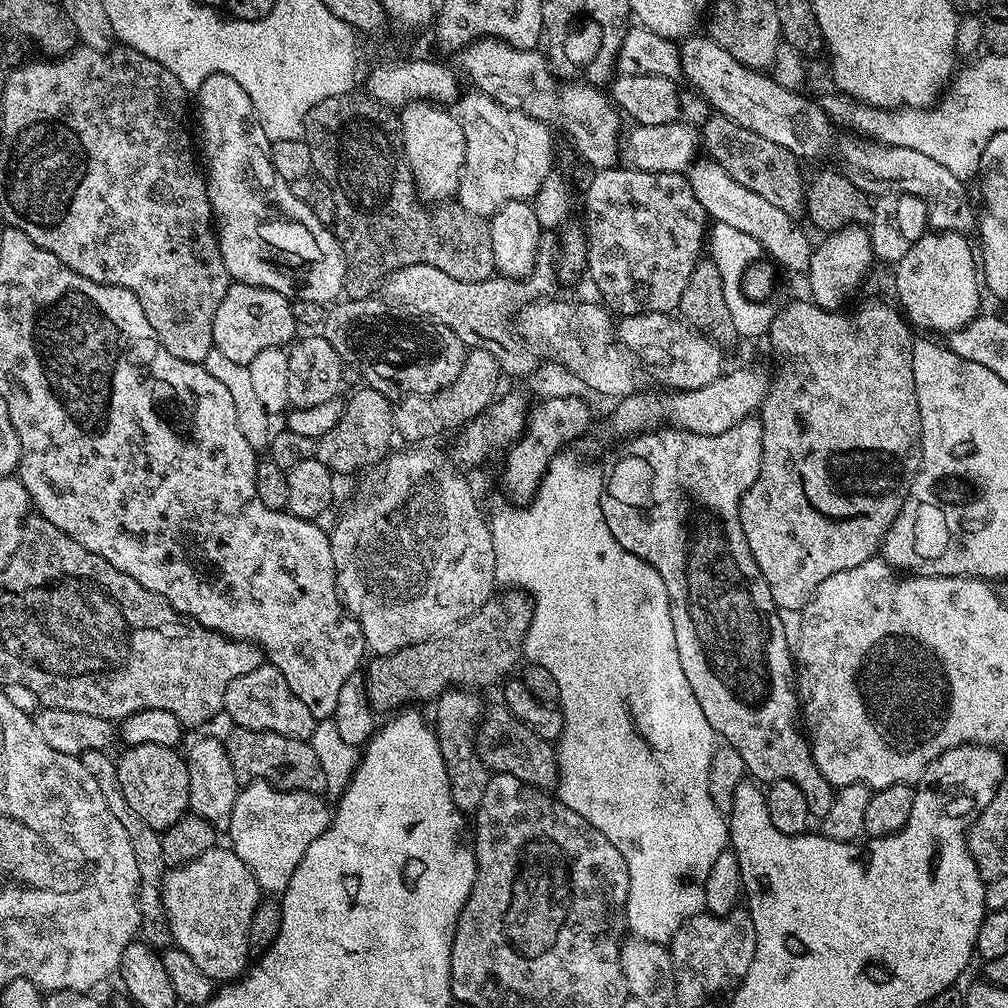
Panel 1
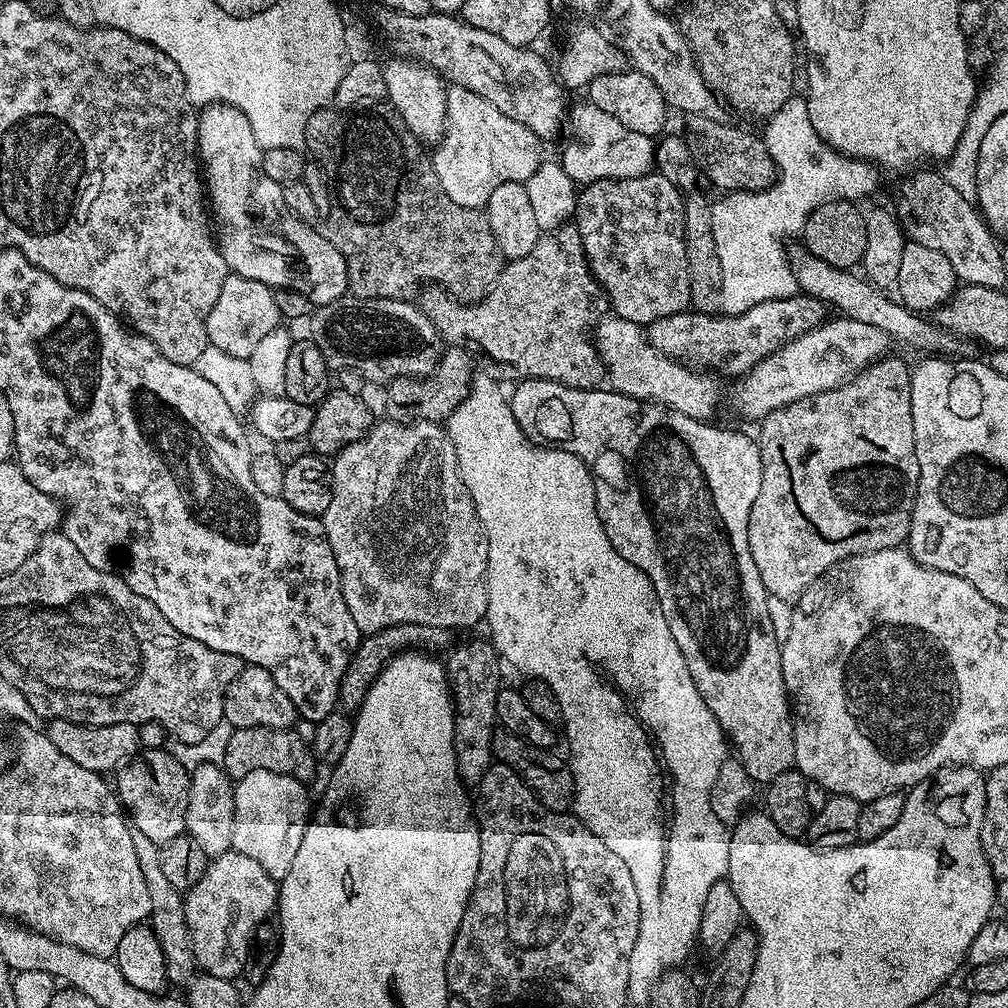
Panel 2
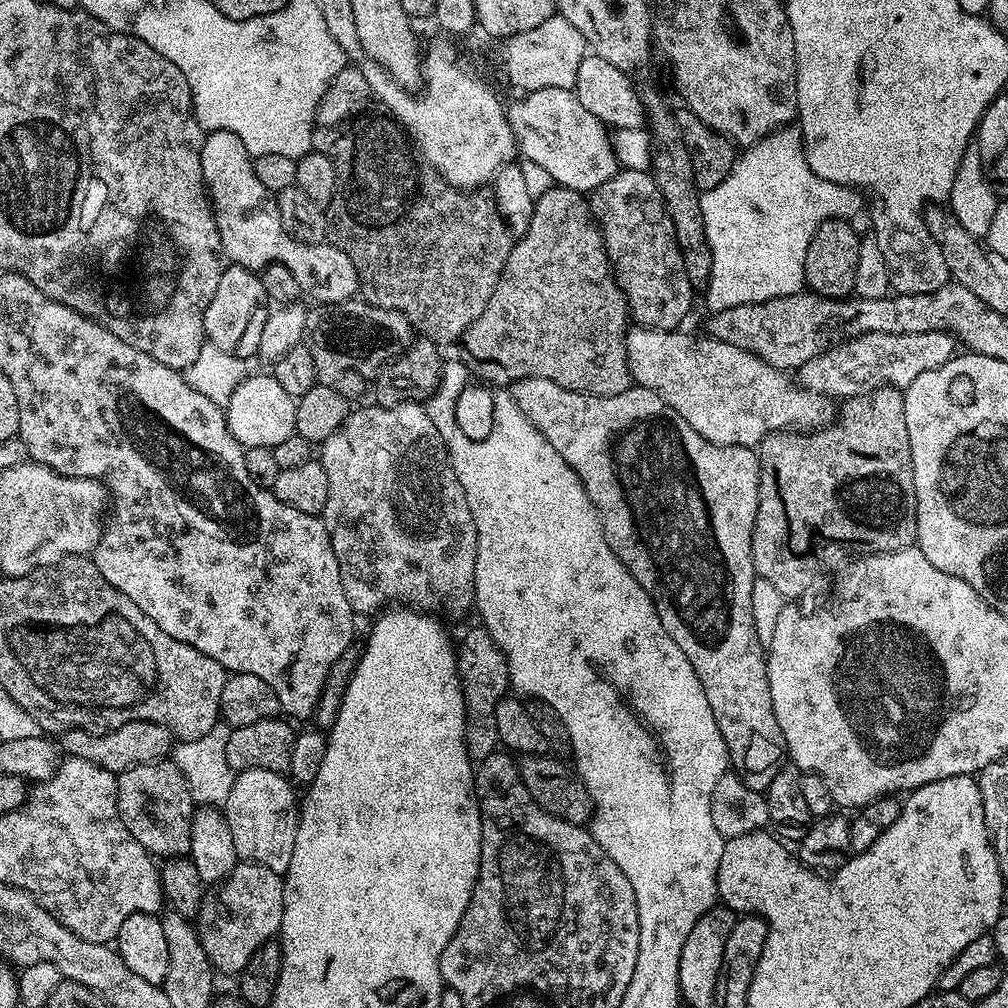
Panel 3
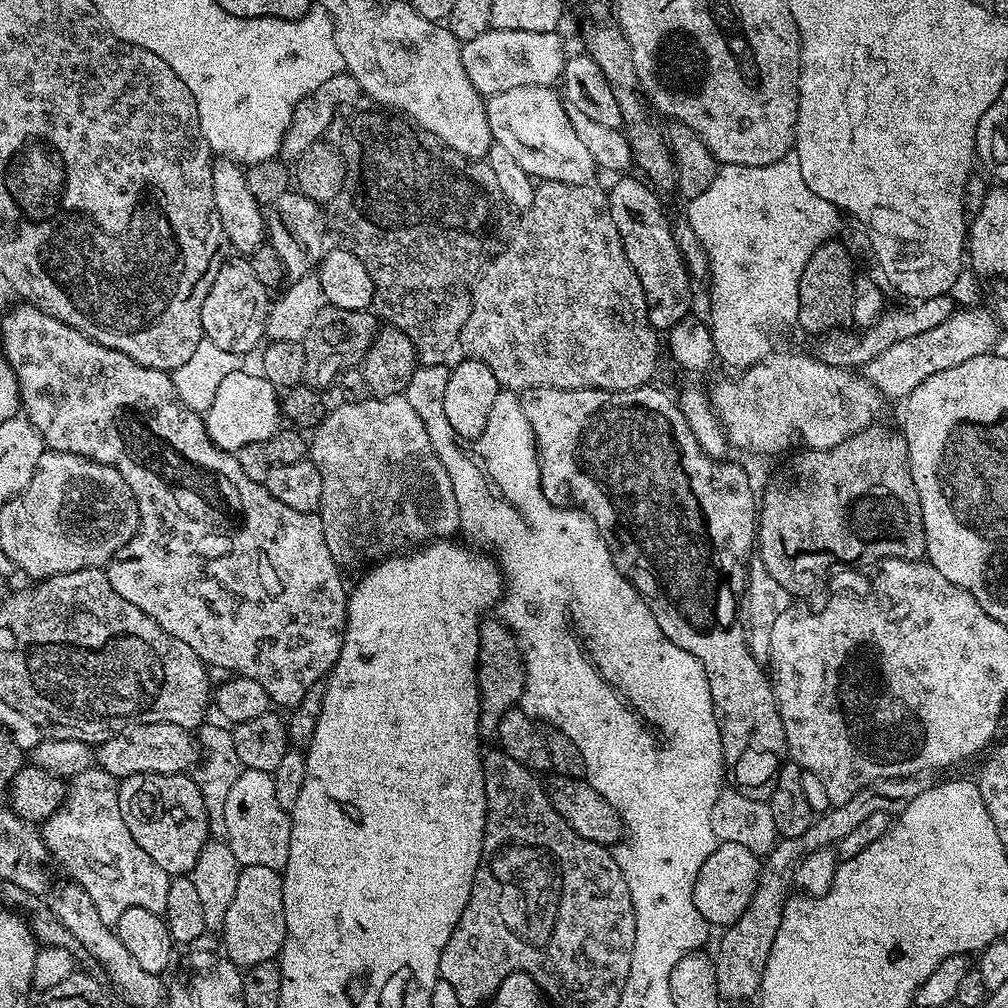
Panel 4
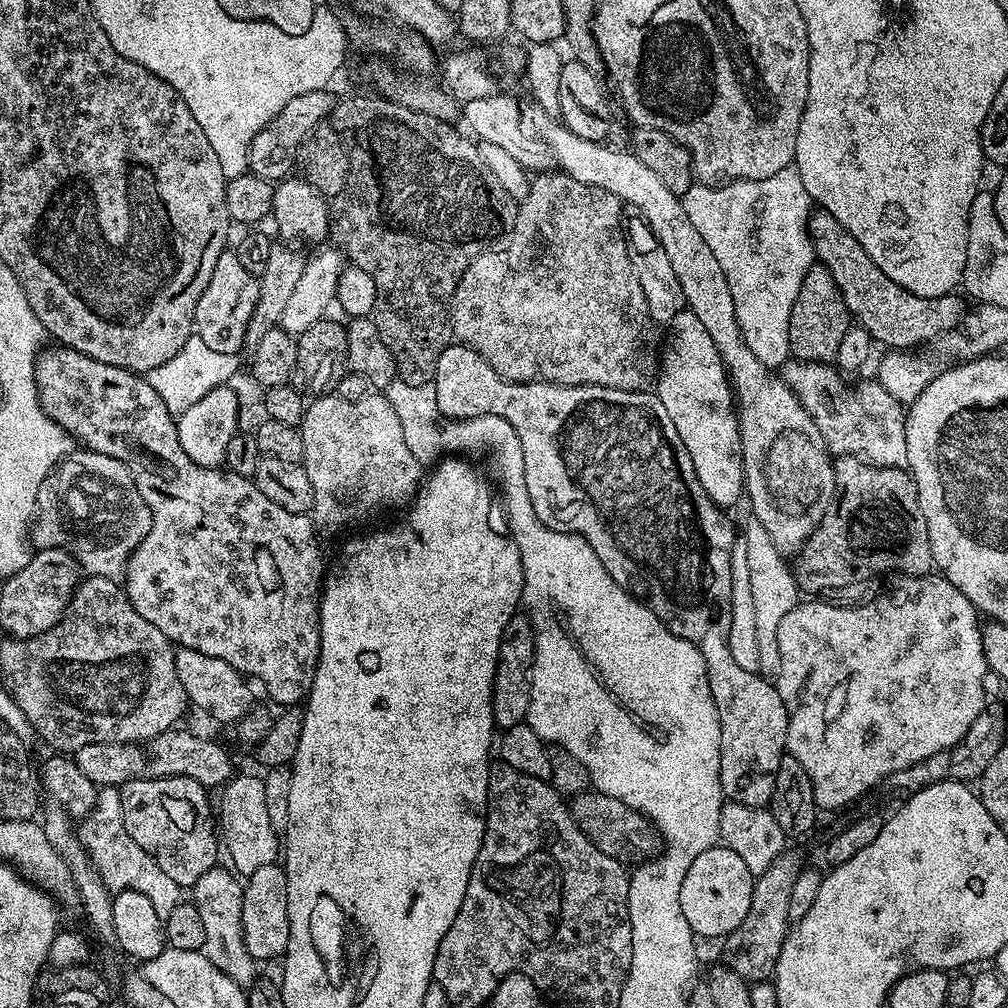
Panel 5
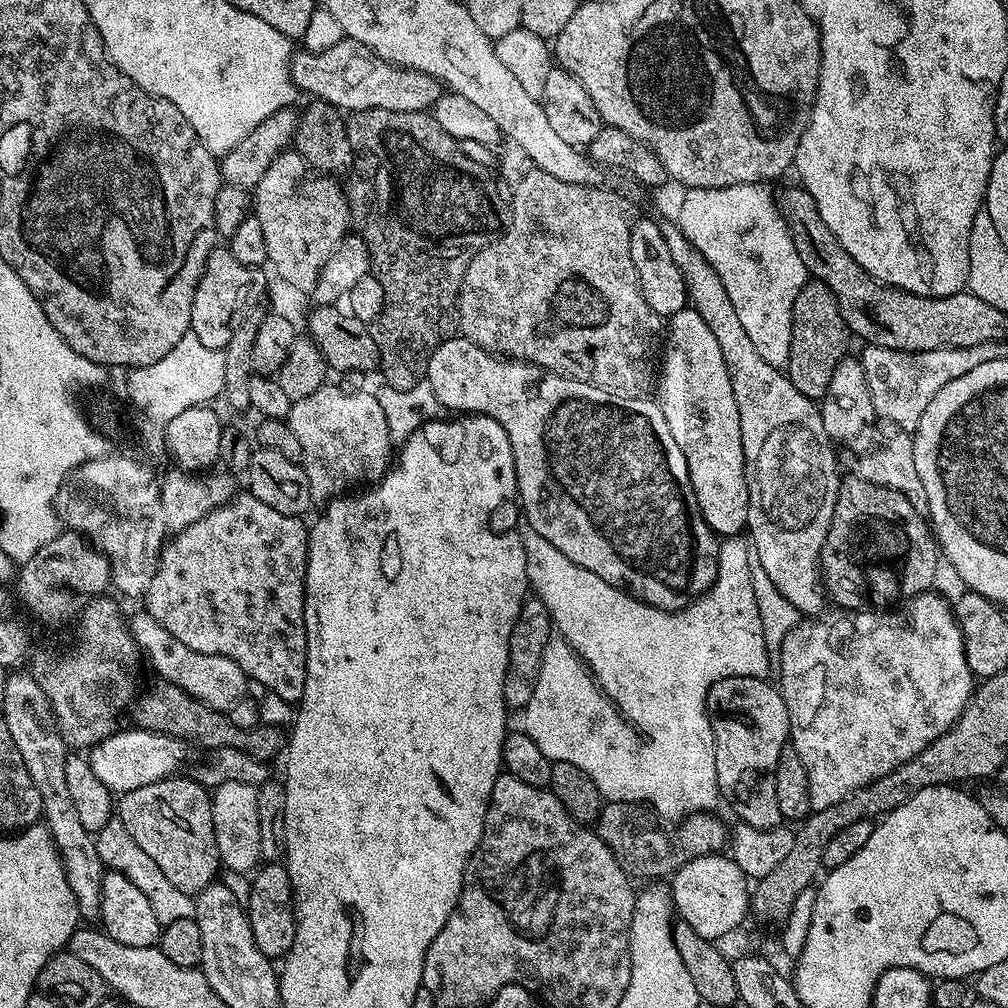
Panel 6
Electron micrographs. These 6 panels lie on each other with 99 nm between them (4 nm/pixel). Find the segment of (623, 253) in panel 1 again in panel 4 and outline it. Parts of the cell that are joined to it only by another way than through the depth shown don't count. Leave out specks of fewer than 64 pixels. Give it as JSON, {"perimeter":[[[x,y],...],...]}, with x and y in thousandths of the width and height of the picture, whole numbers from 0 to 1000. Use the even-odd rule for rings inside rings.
{"perimeter":[[[625,174],[615,177],[620,179],[602,188],[605,216],[609,216],[609,224],[613,224],[621,256],[625,264],[629,264],[629,272],[633,272],[633,280],[637,280],[643,301],[643,314],[648,325],[666,327],[673,319],[684,316],[688,282],[671,243],[668,223],[663,222],[658,204],[651,199],[652,191],[638,178],[630,179]]]}

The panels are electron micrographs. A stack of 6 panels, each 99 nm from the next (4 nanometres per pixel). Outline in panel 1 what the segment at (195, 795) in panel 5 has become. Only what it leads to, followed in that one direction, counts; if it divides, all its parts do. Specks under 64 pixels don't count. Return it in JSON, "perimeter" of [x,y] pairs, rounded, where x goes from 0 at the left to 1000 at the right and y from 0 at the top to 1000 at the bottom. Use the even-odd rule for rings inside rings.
{"perimeter":[[[132,738],[122,744],[124,746],[115,754],[115,763],[117,780],[121,780],[127,803],[137,808],[145,819],[161,827],[188,805],[187,760],[184,751],[176,743],[152,738]]]}

